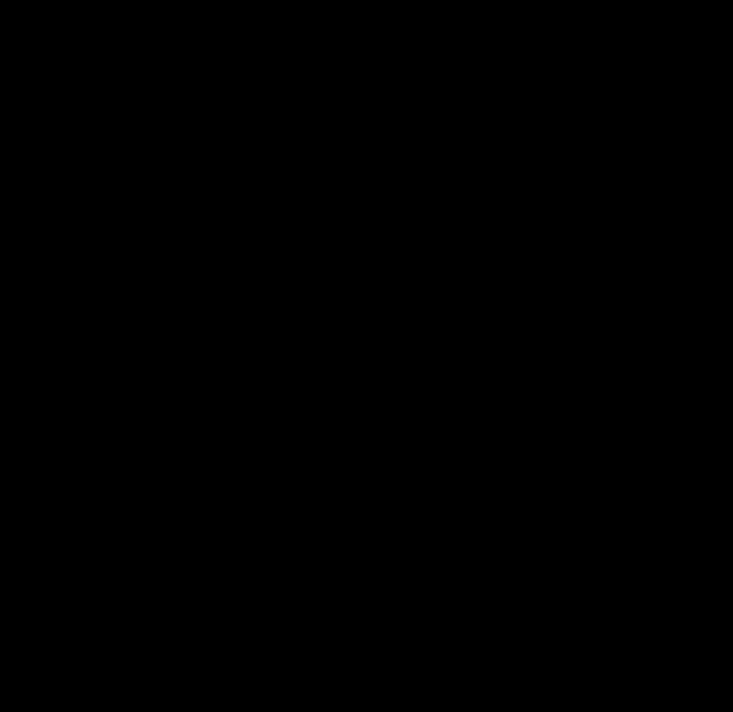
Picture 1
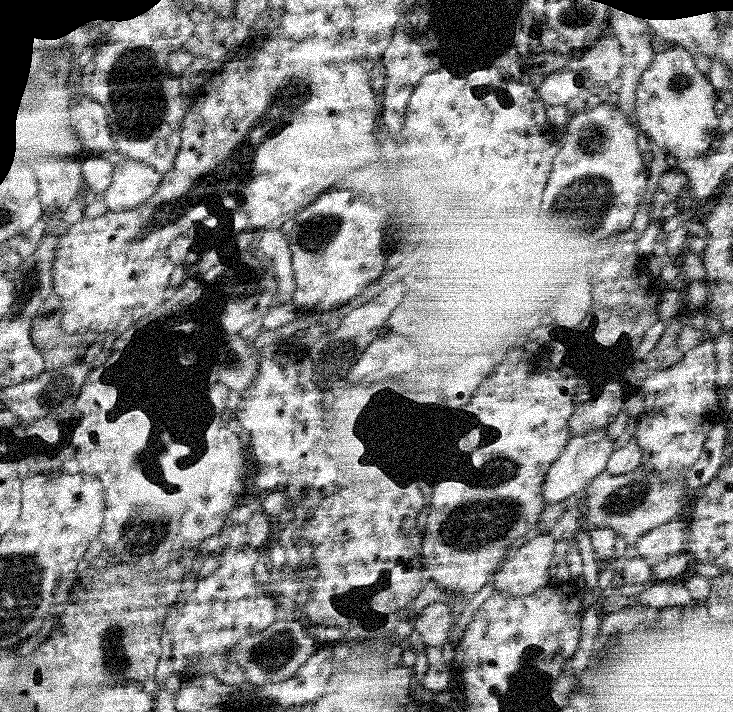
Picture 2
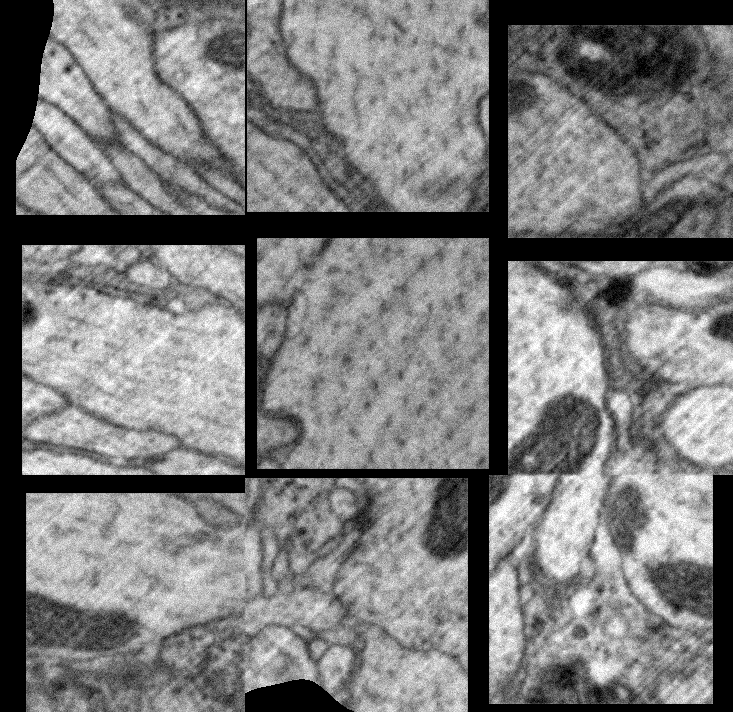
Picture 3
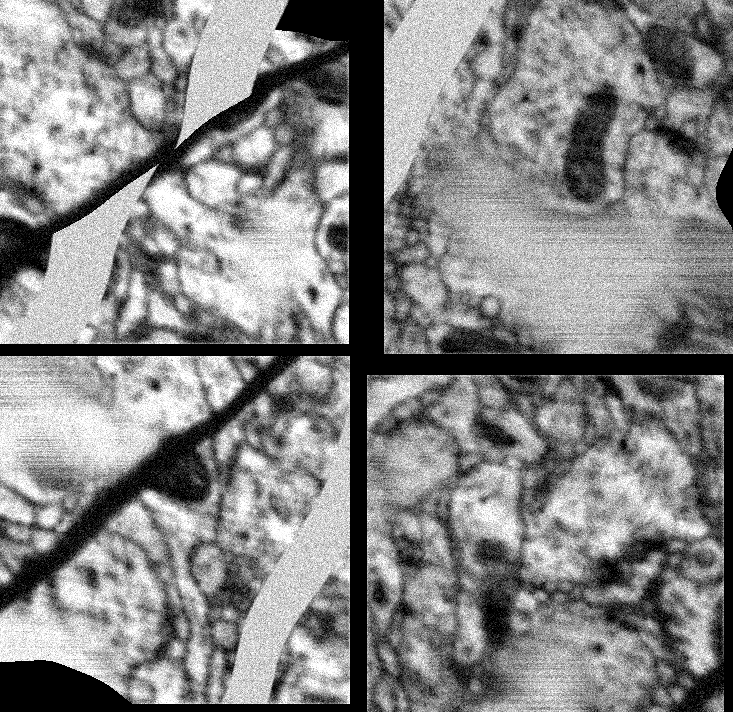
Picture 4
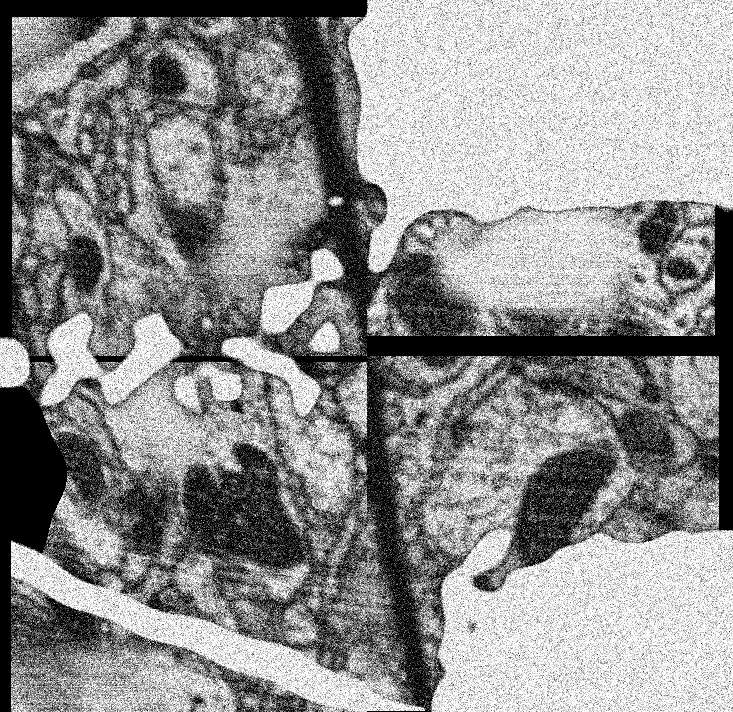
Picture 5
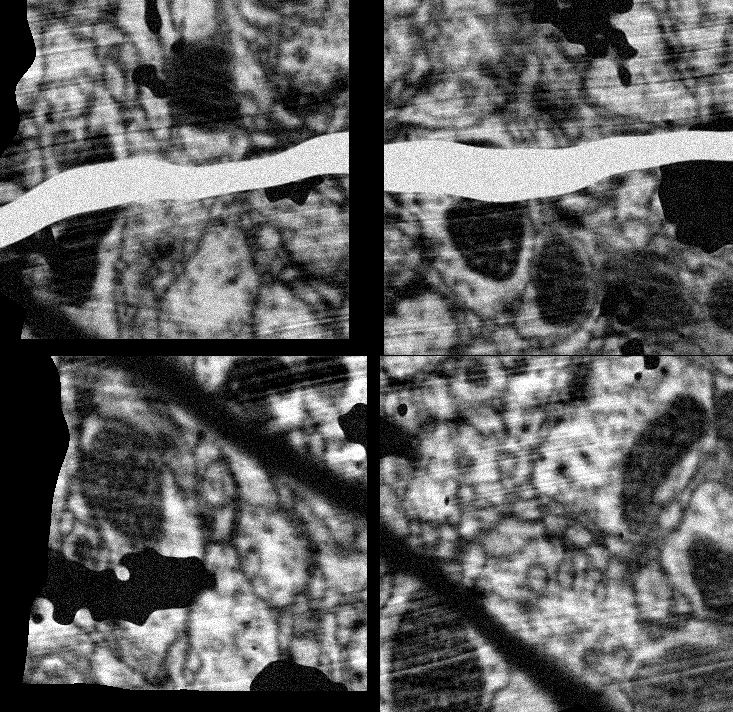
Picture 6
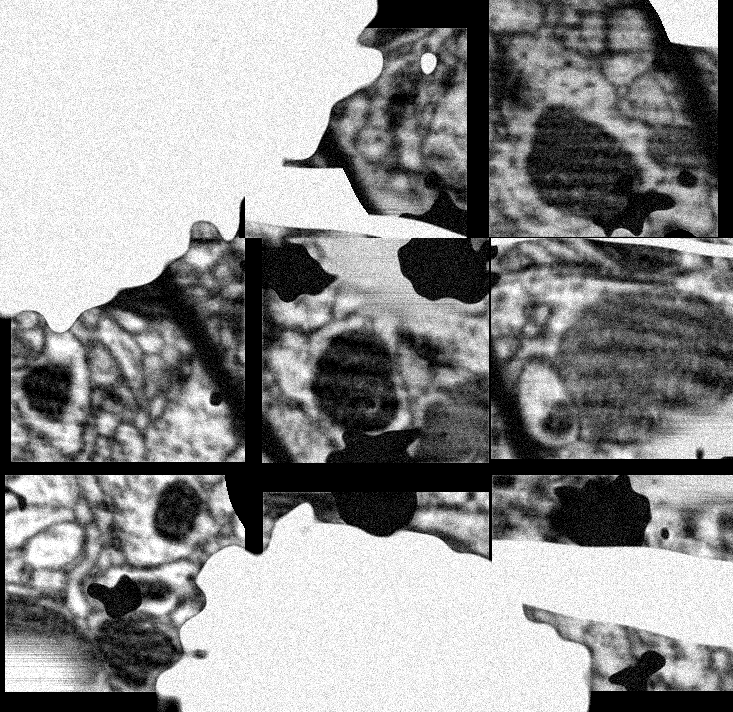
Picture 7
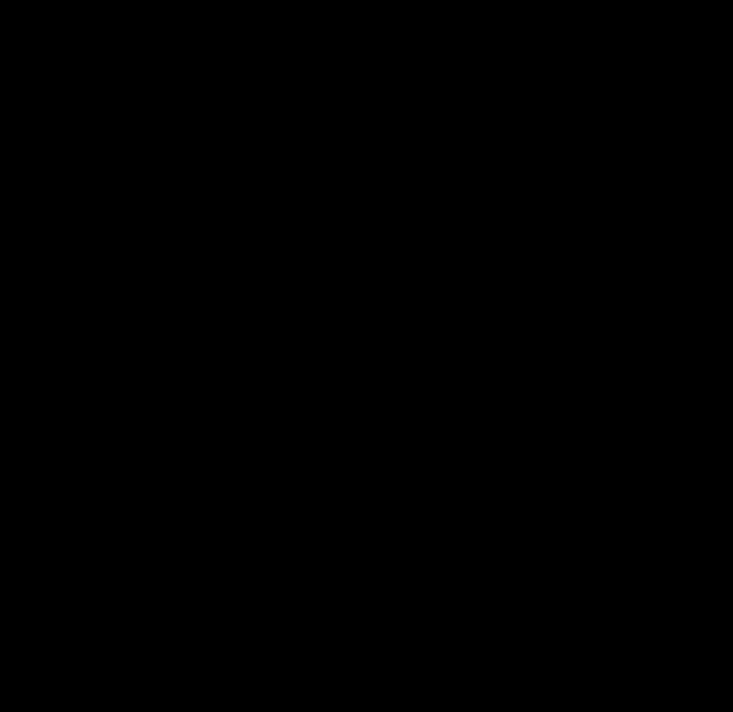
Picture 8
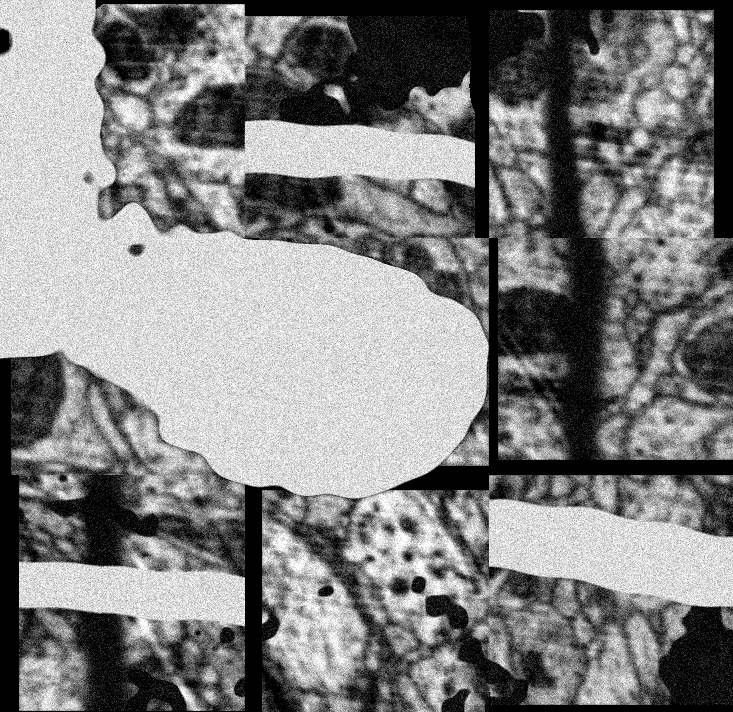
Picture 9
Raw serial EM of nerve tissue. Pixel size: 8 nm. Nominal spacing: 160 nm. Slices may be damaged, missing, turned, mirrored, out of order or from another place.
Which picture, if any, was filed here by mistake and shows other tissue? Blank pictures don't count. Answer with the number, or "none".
3

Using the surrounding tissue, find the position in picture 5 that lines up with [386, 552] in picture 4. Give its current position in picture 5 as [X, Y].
[85, 210]

